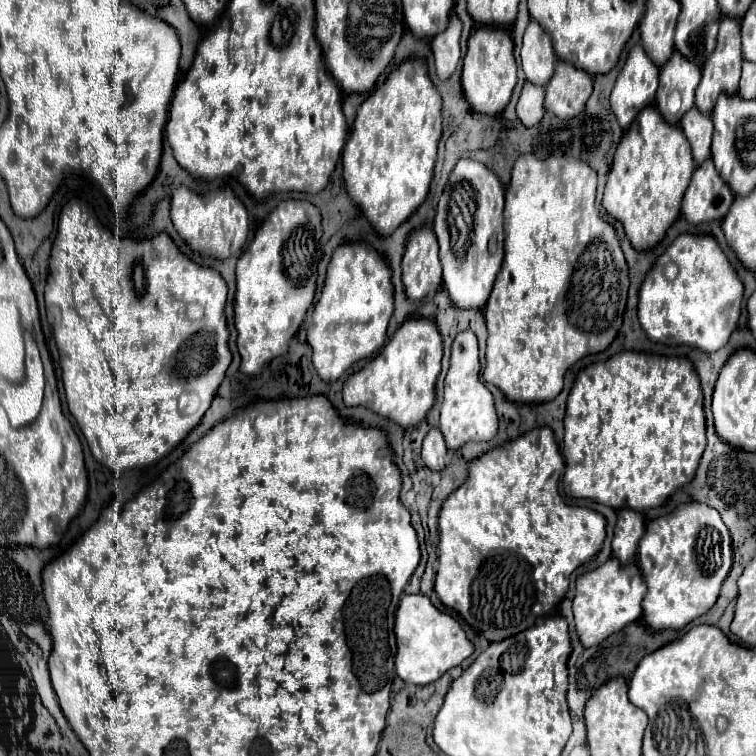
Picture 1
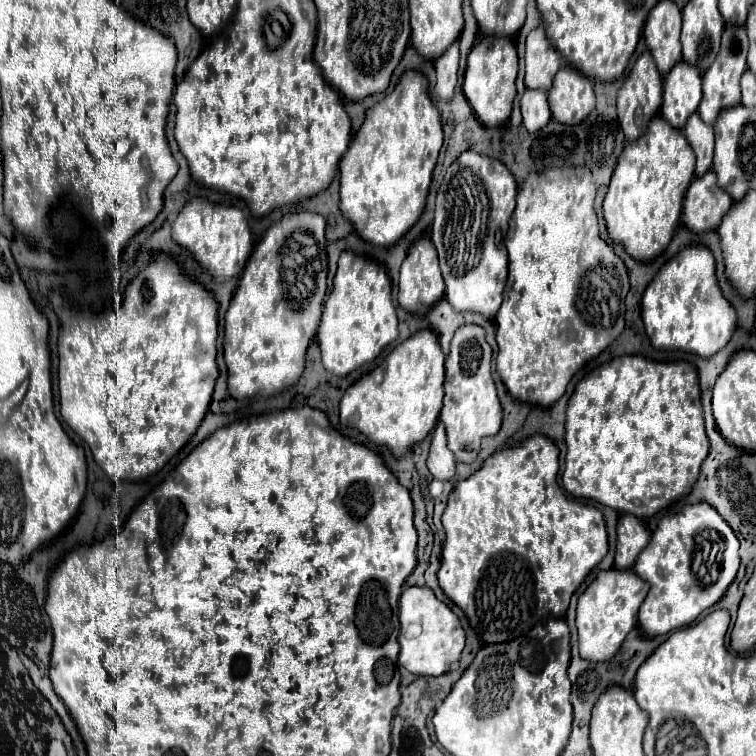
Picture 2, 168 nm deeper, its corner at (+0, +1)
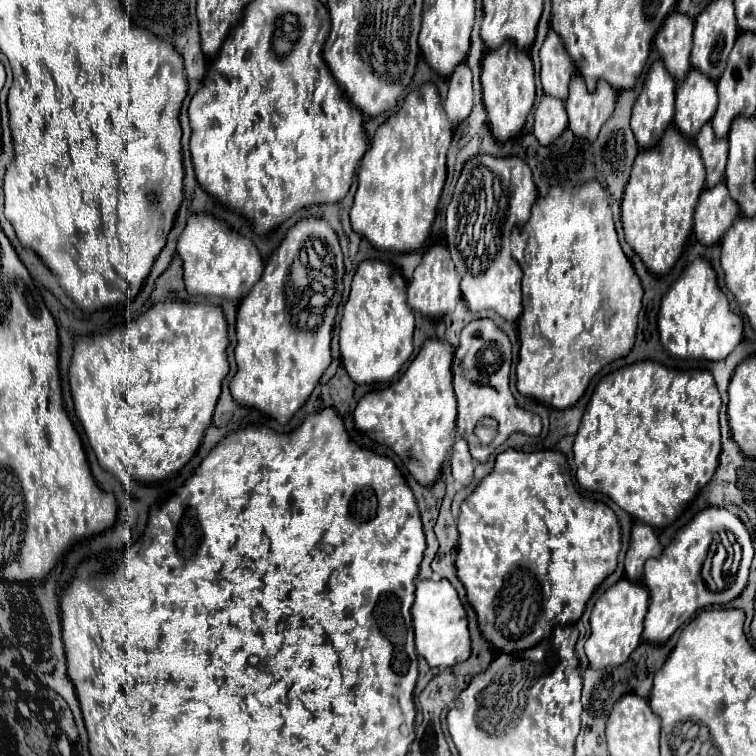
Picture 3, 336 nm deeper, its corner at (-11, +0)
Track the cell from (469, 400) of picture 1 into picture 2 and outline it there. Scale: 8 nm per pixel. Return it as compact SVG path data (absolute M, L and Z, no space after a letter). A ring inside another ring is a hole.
M477 324L461 326L451 340L451 352L445 362L445 398L441 422L447 430L449 450L459 462L473 462L479 442L501 428L501 404L491 378L491 346L485 342L485 330Z

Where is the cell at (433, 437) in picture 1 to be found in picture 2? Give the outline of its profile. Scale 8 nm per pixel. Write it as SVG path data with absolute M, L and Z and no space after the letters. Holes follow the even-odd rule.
M437 422L431 438L431 448L427 456L427 468L433 478L437 480L451 480L455 474L455 460L453 454L447 448L447 436L445 436L445 426Z

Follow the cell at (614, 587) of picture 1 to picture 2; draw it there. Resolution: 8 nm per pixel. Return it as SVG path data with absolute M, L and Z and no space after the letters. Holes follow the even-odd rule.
M603 570L593 584L579 596L577 602L577 630L579 630L579 654L585 660L605 662L609 660L637 624L637 612L649 592L649 584L641 580L633 570Z

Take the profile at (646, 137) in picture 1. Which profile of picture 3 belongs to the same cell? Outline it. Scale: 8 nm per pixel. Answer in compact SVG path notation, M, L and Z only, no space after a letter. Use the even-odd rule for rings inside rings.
M668 127L654 149L638 153L622 199L626 243L638 253L650 273L666 275L682 255L692 233L694 207L704 189L704 161L694 143Z

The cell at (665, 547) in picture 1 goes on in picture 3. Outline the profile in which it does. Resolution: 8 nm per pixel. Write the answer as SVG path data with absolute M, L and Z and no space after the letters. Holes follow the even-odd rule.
M708 507L700 511L684 529L676 533L672 543L664 549L664 553L658 559L644 563L644 585L648 587L648 593L650 593L650 607L646 613L644 633L642 633L644 641L666 643L674 635L674 631L682 627L686 621L690 621L702 607L714 605L714 603L722 605L736 599L746 587L752 555L754 555L754 549L752 549L750 533L746 531L744 523L736 515L728 513L722 507ZM720 531L732 531L736 535L736 541L742 547L742 563L732 585L728 585L724 591L712 591L706 587L702 579L702 565L714 535Z

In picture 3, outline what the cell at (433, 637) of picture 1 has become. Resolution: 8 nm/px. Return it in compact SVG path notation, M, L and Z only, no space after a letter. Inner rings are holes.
M420 579L416 583L416 601L412 605L416 651L430 667L452 667L470 657L470 633L466 611L456 589L448 579Z

